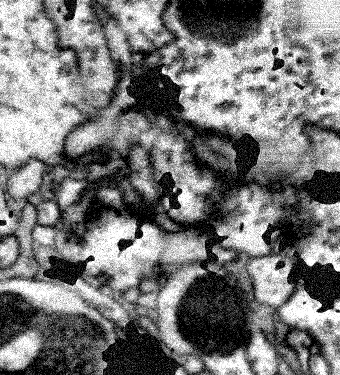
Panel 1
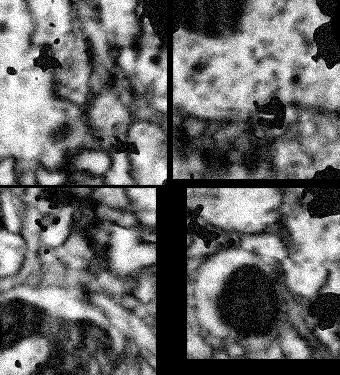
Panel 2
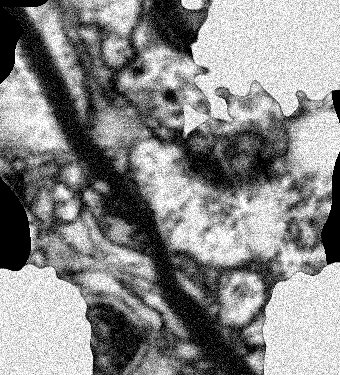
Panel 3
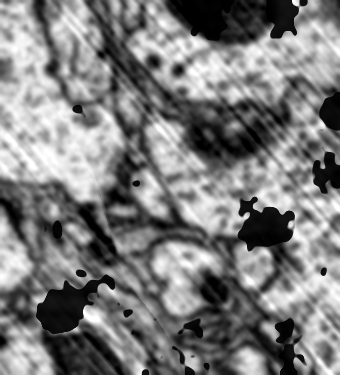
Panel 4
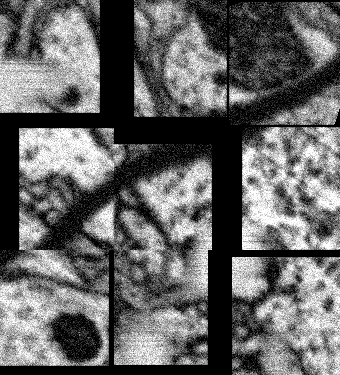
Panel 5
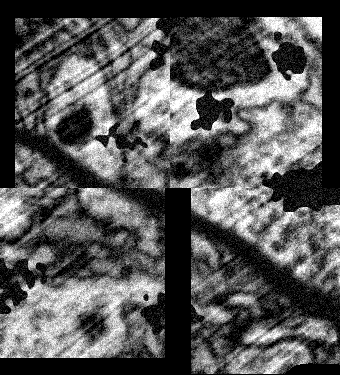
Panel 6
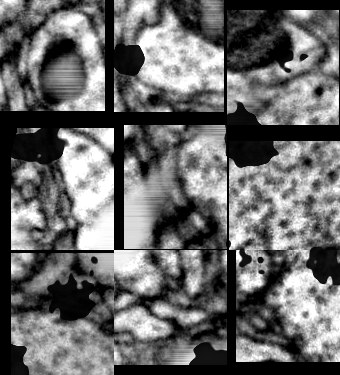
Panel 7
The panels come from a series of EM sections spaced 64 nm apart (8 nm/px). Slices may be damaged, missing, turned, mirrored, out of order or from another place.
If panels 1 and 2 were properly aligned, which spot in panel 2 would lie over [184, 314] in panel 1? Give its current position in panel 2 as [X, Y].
[220, 303]

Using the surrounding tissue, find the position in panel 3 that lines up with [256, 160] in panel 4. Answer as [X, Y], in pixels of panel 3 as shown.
[251, 184]

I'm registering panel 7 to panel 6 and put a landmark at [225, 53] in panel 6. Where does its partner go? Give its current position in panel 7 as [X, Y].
[247, 36]

